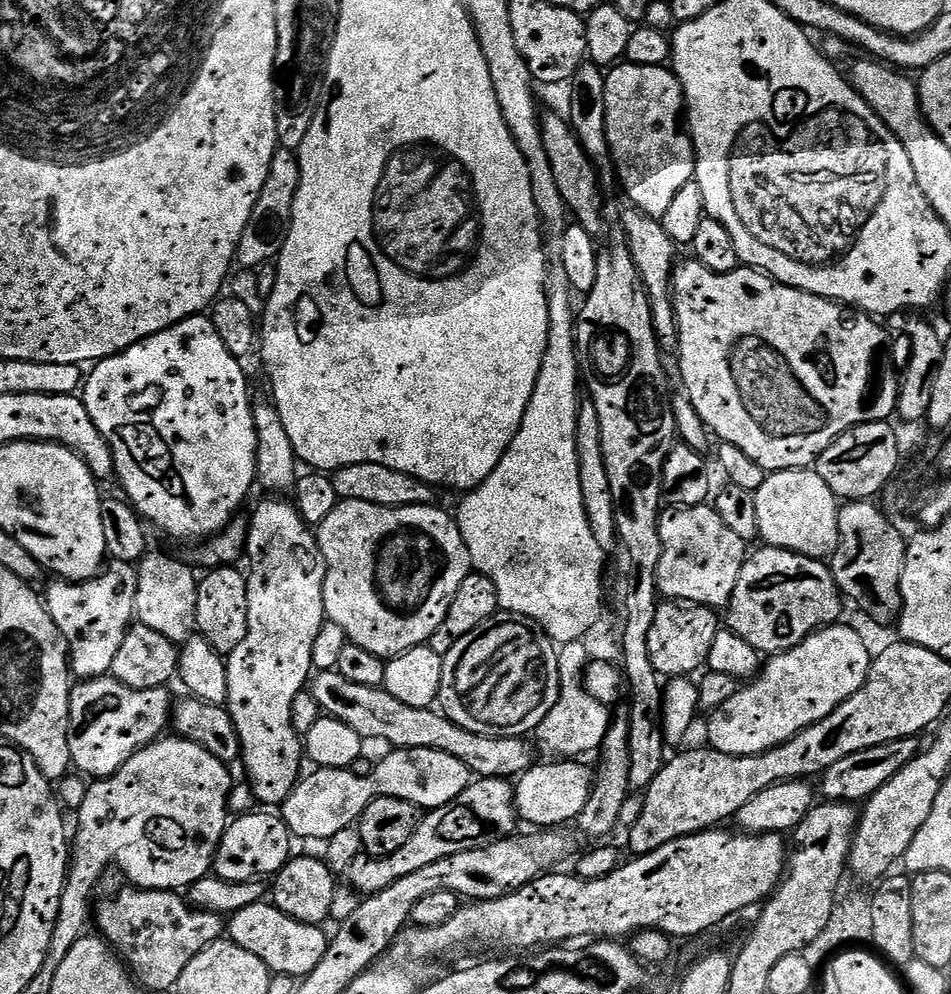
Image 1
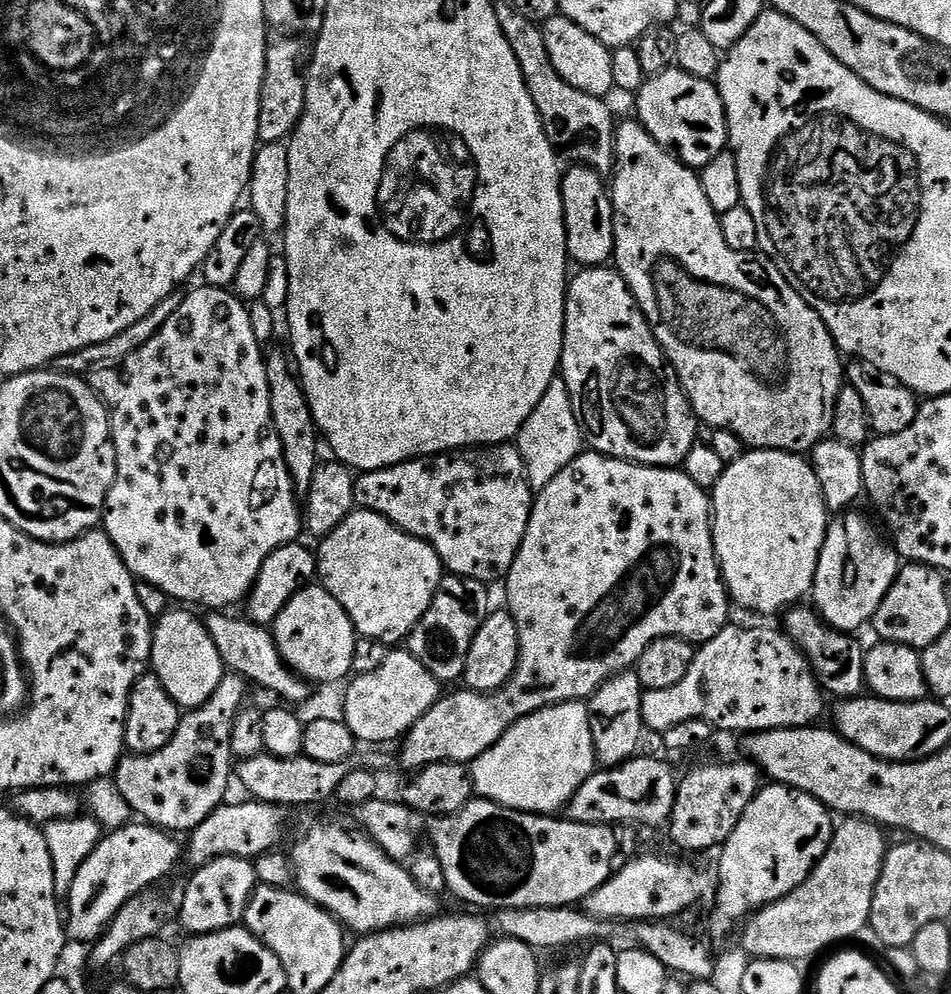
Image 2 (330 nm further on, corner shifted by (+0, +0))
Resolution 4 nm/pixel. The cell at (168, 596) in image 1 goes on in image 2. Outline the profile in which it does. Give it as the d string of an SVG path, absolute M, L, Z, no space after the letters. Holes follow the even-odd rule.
M184 606L173 607L158 617L152 630L151 671L158 678L158 682L166 686L166 694L174 698L181 710L204 705L214 694L214 690L218 690L218 684L226 674L222 654L218 654L218 646L210 630L203 619L192 612L195 611Z

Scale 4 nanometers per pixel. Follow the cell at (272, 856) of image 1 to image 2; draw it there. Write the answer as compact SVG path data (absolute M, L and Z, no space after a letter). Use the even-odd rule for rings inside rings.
M223 856L214 862L203 864L191 874L192 881L184 888L180 908L178 904L178 920L180 916L181 926L192 936L237 927L248 909L248 899L258 887L255 863L237 856Z

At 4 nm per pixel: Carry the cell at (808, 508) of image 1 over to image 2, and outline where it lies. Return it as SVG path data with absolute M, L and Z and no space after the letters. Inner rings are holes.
M745 451L742 458L725 467L722 478L711 489L710 499L716 561L720 563L731 603L765 614L783 613L799 605L816 581L818 558L830 523L822 486L811 463L803 455L791 452Z

